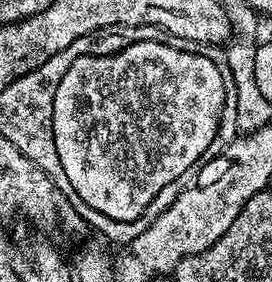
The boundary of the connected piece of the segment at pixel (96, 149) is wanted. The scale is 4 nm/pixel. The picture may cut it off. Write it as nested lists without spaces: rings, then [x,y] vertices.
[[[143,37],[130,43],[130,47],[118,47],[118,49],[106,51],[104,55],[86,51],[68,59],[68,65],[62,65],[54,91],[56,91],[54,95],[56,115],[52,115],[52,121],[50,121],[50,137],[52,137],[54,153],[58,157],[58,165],[62,169],[62,177],[70,185],[68,193],[76,193],[76,201],[72,207],[78,207],[78,211],[80,207],[84,207],[84,214],[80,217],[81,222],[92,224],[98,232],[105,233],[108,239],[118,239],[120,229],[140,227],[142,223],[146,223],[146,217],[150,217],[150,207],[158,203],[158,195],[161,195],[164,187],[171,185],[174,181],[182,181],[186,177],[195,182],[196,172],[201,164],[208,160],[208,152],[218,135],[220,116],[226,96],[226,73],[217,62],[211,61],[206,55],[178,50],[166,39]]]

